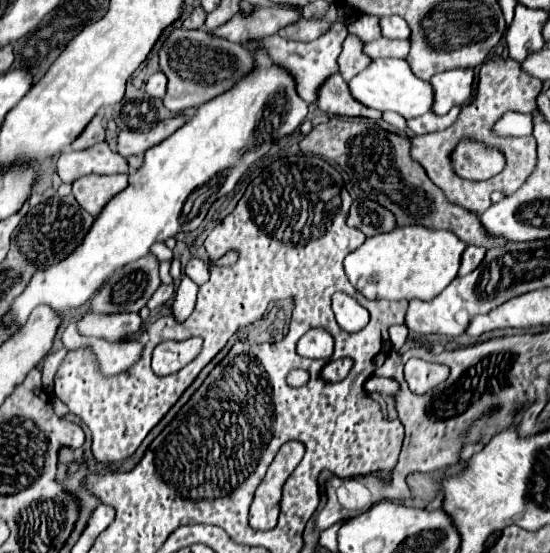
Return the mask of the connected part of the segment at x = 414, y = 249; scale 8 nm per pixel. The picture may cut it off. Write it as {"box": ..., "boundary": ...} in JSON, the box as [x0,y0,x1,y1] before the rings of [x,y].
{"box":[345,225,465,300],"boundary":[[[421,225],[397,226],[387,234],[367,238],[363,246],[351,252],[345,258],[345,272],[349,282],[365,298],[431,300],[457,276],[465,246],[465,242],[447,230],[433,230]]]}

